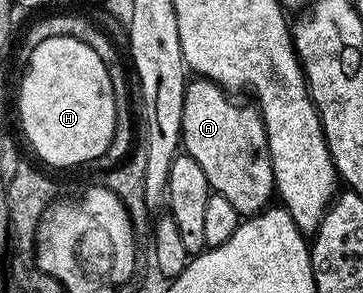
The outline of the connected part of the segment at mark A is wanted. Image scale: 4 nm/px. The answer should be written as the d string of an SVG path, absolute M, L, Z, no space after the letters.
M197 78L186 83L181 143L184 155L195 158L203 174L207 174L210 189L227 198L242 218L248 218L264 212L270 207L269 199L274 199L273 163L261 113L252 103L236 104L233 100L210 80Z

